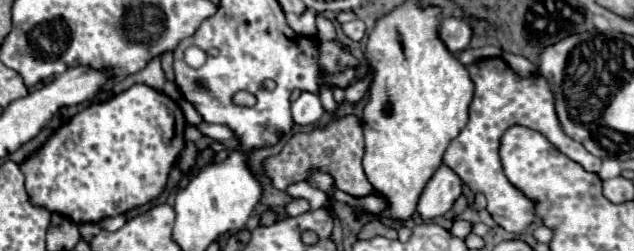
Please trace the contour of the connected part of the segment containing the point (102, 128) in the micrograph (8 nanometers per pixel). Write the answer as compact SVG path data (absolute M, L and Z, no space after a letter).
M136 83L130 89L112 95L108 101L92 103L56 129L38 151L18 163L26 177L28 199L32 205L68 217L76 225L100 223L106 217L116 217L148 205L166 189L168 175L184 149L184 127L186 119L176 101L144 83Z

